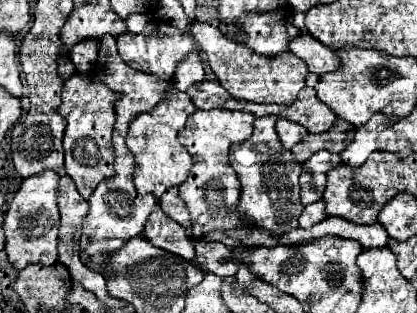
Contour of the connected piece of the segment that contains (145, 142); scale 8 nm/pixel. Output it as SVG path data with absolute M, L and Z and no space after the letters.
M178 93L174 95L174 99L166 99L162 101L154 111L146 113L146 115L138 115L132 123L130 123L130 131L126 137L126 145L128 149L134 153L138 169L134 173L134 183L138 193L154 193L156 199L160 199L160 195L186 181L190 167L192 167L192 157L188 155L188 151L178 143L176 135L180 129L184 129L188 117L196 111L196 107L192 105L190 97L186 93Z

